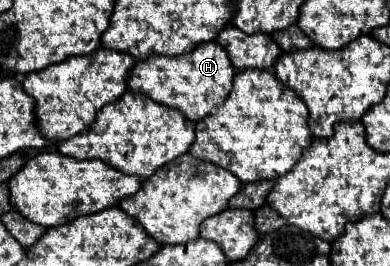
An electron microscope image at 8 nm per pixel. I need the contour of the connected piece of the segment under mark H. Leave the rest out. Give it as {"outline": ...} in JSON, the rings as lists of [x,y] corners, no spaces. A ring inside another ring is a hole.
{"outline":[[[203,42],[193,52],[183,56],[153,56],[139,62],[129,74],[127,86],[133,92],[143,92],[157,104],[181,110],[189,120],[199,122],[209,116],[211,110],[219,108],[223,100],[229,96],[233,86],[233,64],[223,46],[217,42]]]}

